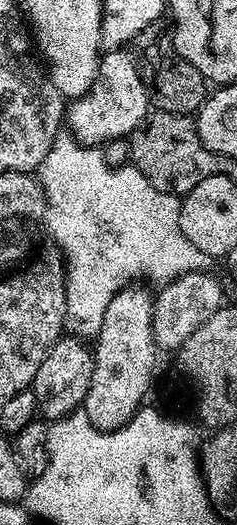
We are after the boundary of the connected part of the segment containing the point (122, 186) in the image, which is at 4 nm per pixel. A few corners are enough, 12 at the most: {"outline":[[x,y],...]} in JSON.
{"outline":[[60,134],[41,161],[65,264],[65,327],[98,335],[109,301],[212,256],[180,196]]}

